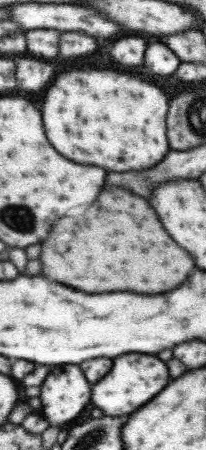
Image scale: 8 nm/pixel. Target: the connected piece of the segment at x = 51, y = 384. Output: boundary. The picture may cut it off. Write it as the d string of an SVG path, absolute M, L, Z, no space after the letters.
M77 365L53 367L41 385L41 395L39 395L41 409L37 412L47 420L49 427L67 429L73 425L71 421L75 421L79 417L79 413L87 407L89 395L91 395L91 385L85 381L85 377Z

